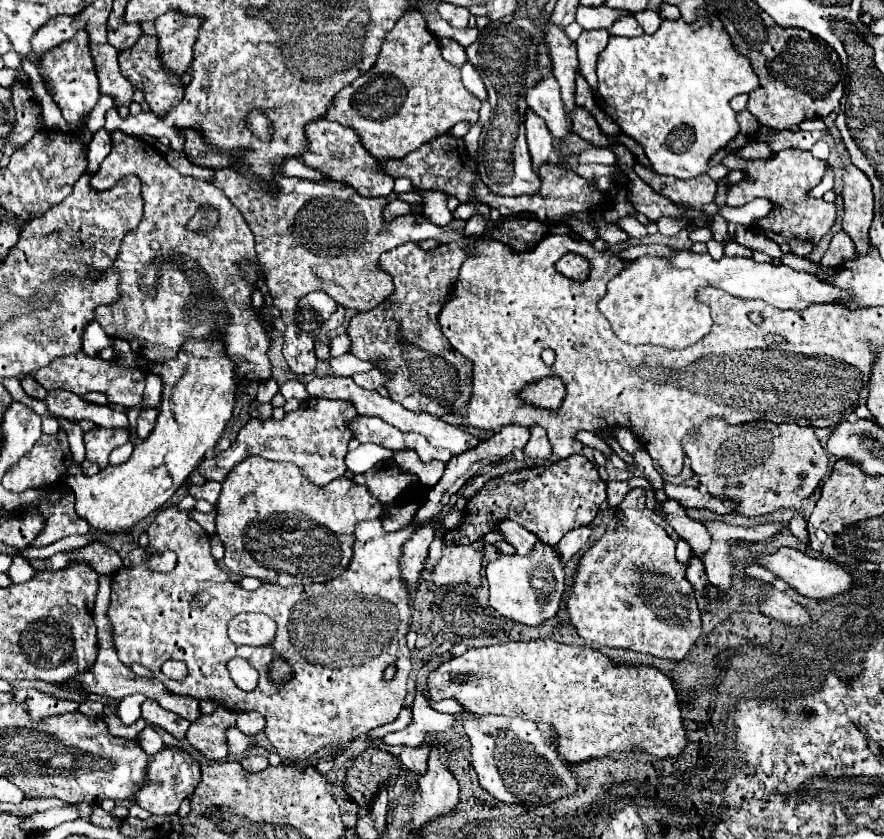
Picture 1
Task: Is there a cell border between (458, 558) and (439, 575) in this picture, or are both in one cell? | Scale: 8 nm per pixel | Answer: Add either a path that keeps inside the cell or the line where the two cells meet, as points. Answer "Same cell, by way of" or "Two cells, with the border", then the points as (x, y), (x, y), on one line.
Same cell, by way of (453, 572)

